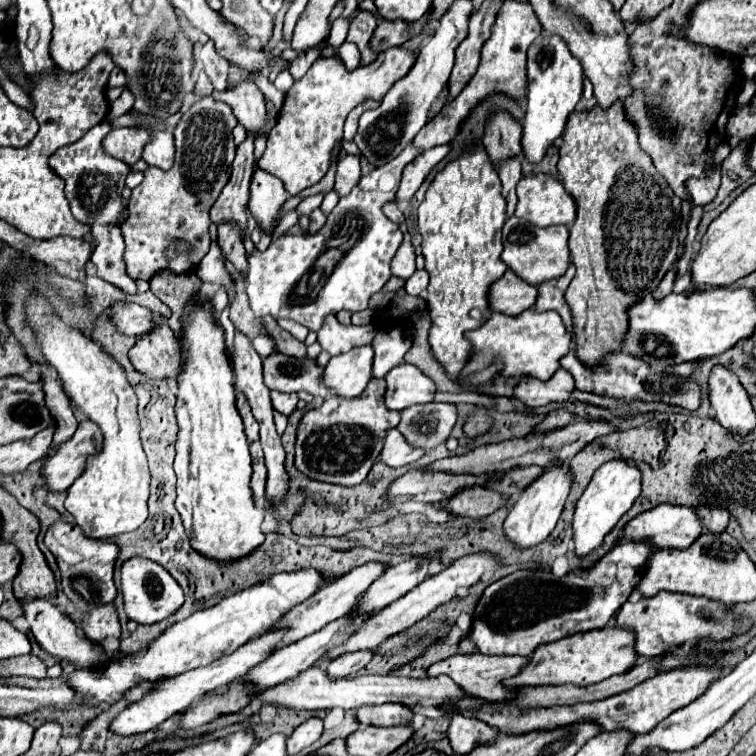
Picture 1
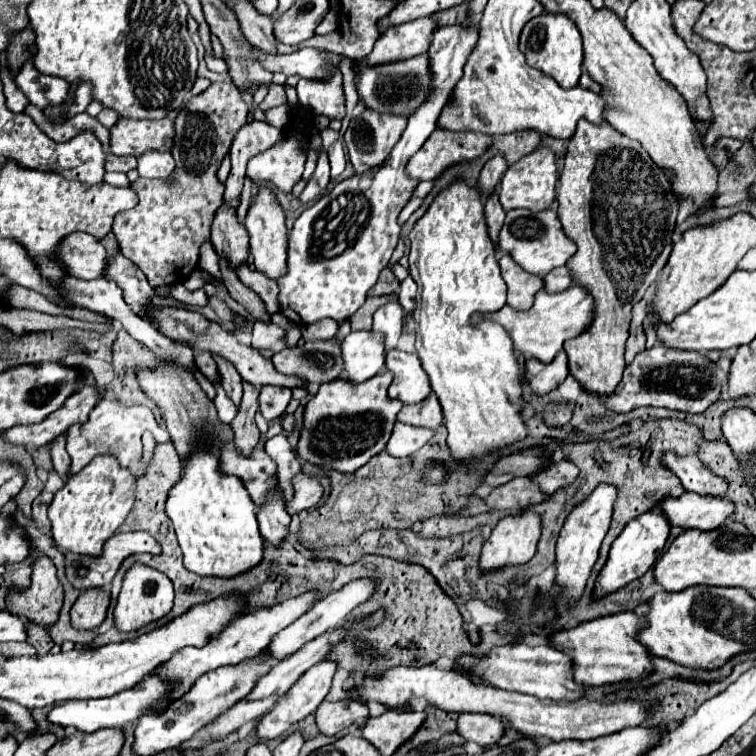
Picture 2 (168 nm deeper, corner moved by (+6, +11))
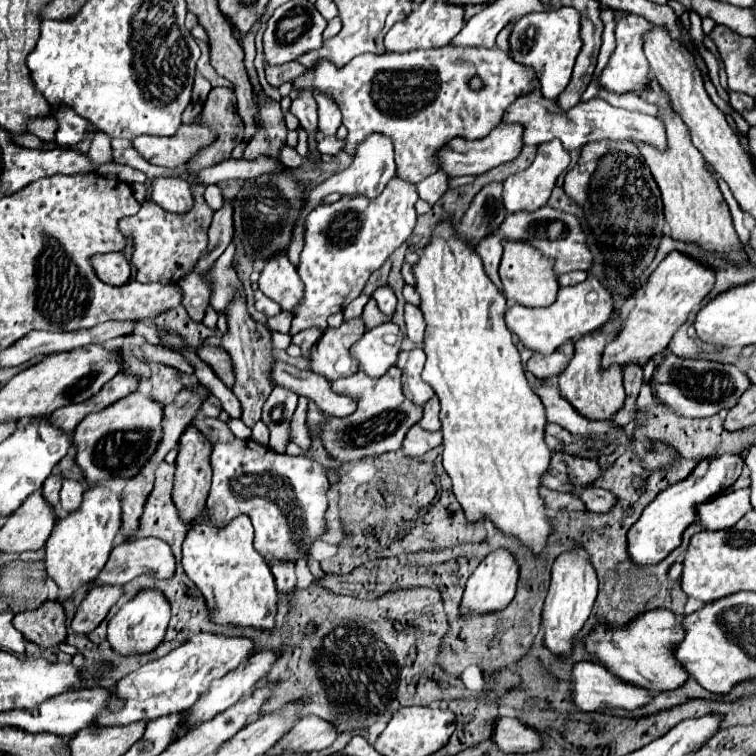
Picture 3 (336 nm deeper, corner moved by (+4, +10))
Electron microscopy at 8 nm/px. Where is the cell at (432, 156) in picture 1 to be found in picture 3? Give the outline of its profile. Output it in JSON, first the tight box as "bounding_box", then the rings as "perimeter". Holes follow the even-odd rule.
{"bounding_box":[440,123,524,177],"perimeter":[[[500,123],[498,127],[494,127],[484,139],[476,139],[476,141],[466,141],[466,139],[452,139],[450,143],[446,143],[440,153],[440,167],[450,175],[450,177],[458,177],[458,175],[482,175],[486,171],[490,171],[492,167],[504,165],[512,159],[516,159],[520,155],[524,141],[522,141],[522,125],[516,123]]]}

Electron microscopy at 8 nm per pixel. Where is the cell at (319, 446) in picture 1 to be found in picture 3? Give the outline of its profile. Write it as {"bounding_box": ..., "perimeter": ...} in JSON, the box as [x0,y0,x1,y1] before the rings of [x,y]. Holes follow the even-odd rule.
{"bounding_box":[322,365,422,463],"perimeter":[[[396,365],[378,379],[368,377],[364,371],[358,371],[352,377],[336,379],[332,381],[332,389],[336,393],[356,399],[358,403],[356,413],[346,419],[326,417],[326,427],[322,429],[322,441],[326,451],[340,463],[360,461],[368,455],[382,455],[386,451],[400,449],[408,429],[416,425],[422,417],[422,407],[404,397],[400,387],[400,369]]]}

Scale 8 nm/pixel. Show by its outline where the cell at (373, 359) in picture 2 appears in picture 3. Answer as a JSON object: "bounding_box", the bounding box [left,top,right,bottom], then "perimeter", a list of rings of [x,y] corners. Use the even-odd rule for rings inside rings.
{"bounding_box":[352,323,402,377],"perimeter":[[[382,323],[366,331],[364,337],[352,345],[352,355],[360,361],[362,371],[370,377],[380,377],[396,363],[402,337],[396,323]]]}

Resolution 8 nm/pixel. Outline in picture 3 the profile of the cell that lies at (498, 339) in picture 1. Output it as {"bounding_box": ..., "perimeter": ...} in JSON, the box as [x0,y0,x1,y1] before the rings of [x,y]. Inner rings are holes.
{"bounding_box":[506,275,614,355],"perimeter":[[[590,275],[586,281],[574,287],[562,287],[558,293],[558,299],[550,307],[540,307],[540,309],[532,309],[524,305],[510,307],[506,311],[506,325],[512,333],[518,335],[524,347],[540,355],[550,355],[564,341],[572,341],[580,333],[586,335],[602,327],[612,313],[614,313],[612,293],[600,283],[600,279]]]}

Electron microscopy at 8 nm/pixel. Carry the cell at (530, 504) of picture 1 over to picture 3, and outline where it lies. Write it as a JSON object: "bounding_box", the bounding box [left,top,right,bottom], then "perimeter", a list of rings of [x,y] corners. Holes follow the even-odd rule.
{"bounding_box":[460,549,518,615],"perimeter":[[[498,549],[490,553],[470,575],[462,603],[460,603],[460,613],[462,615],[484,615],[484,613],[496,613],[496,611],[506,609],[506,605],[512,601],[516,593],[516,581],[518,581],[518,565],[514,557],[506,549]]]}

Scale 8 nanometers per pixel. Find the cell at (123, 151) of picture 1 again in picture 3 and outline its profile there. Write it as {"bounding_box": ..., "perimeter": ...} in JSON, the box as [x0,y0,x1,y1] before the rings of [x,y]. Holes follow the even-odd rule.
{"bounding_box":[134,125,216,169],"perimeter":[[[182,125],[174,137],[136,137],[134,149],[152,165],[168,169],[186,165],[200,149],[216,141],[216,131],[200,125]]]}

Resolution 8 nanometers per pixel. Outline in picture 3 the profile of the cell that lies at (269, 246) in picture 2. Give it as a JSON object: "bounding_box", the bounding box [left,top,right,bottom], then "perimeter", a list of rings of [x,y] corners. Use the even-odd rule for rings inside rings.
{"bounding_box":[258,253,304,313],"perimeter":[[[280,253],[264,263],[264,271],[258,279],[258,289],[288,313],[294,313],[296,305],[300,305],[304,297],[304,283],[300,281],[296,267],[288,261],[286,253]]]}

